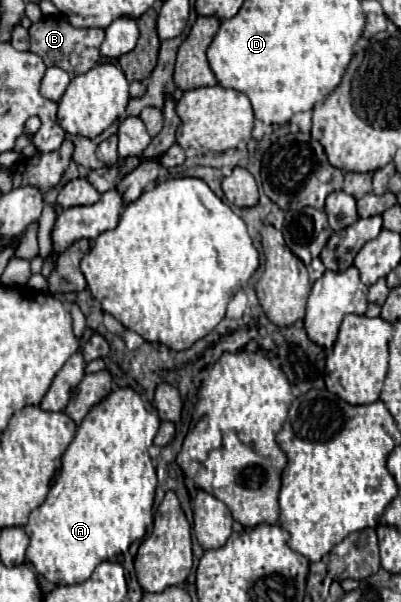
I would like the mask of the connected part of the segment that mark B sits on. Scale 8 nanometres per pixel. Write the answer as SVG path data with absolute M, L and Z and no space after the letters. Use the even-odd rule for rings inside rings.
M44 17L42 21L38 21L30 27L30 51L40 55L48 67L52 67L52 65L62 67L70 75L86 73L100 61L102 41L104 41L104 29L78 29L78 27L72 27L64 17ZM72 53L78 53L82 59L80 65L76 65L76 67L70 65Z

